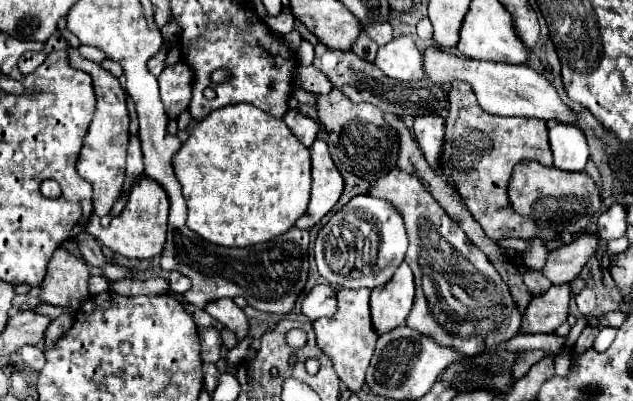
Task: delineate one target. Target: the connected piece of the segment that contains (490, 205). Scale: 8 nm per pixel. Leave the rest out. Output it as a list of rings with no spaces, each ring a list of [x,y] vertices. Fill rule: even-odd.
[[[451,82],[449,88],[449,108],[445,120],[445,142],[441,150],[441,176],[447,184],[455,188],[461,196],[473,218],[481,224],[489,238],[543,238],[557,240],[561,234],[557,230],[547,232],[539,228],[529,216],[521,216],[513,210],[507,198],[507,186],[513,168],[525,160],[537,160],[543,166],[553,166],[553,156],[547,140],[547,122],[521,116],[491,116],[477,106],[475,92],[467,82]],[[471,130],[481,132],[479,138],[471,136]],[[483,144],[489,144],[489,150],[481,152]]]

